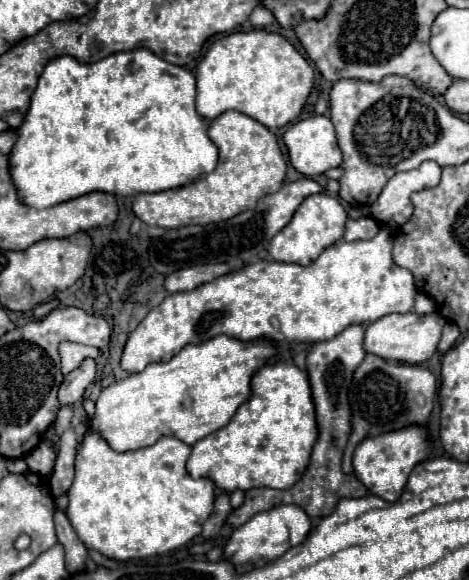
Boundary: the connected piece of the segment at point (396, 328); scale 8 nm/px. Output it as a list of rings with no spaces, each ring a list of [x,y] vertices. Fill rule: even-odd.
[[[407,312],[407,314],[389,314],[379,318],[377,322],[369,324],[365,330],[365,352],[381,356],[385,360],[397,360],[397,362],[407,362],[407,364],[421,364],[429,360],[435,350],[437,342],[441,338],[441,330],[447,320],[439,316],[439,312],[431,314],[417,314],[417,312]]]

